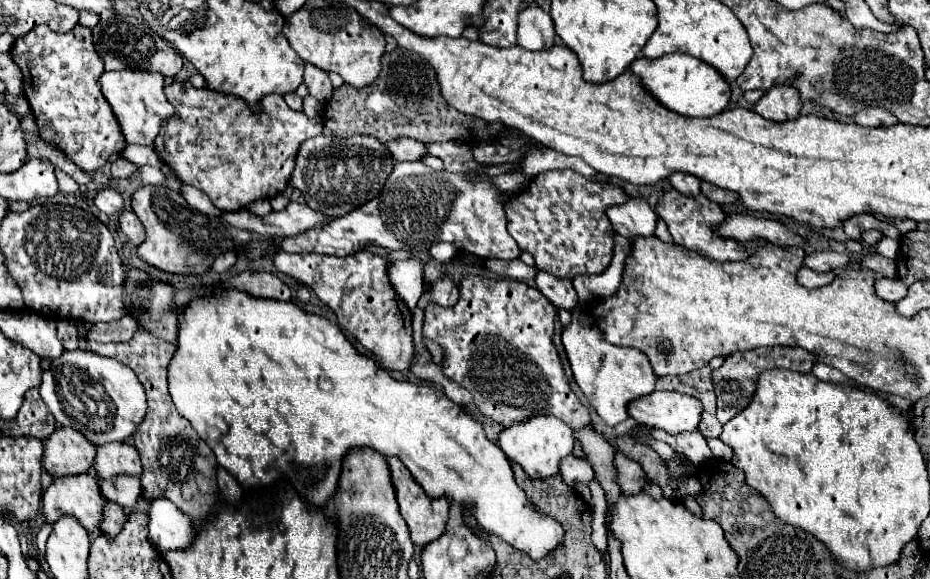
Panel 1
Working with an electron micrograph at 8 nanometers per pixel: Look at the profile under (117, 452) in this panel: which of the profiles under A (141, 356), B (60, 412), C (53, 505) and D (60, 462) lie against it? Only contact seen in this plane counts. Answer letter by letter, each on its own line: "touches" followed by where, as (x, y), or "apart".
A: touches (138, 456)
B: touches (113, 441)
C: touches (95, 475)
D: touches (93, 458)

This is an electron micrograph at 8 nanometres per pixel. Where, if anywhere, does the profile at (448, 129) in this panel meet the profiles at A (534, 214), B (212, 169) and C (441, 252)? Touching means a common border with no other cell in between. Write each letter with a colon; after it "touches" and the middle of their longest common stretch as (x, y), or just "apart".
A: apart
B: touches (323, 124)
C: apart

